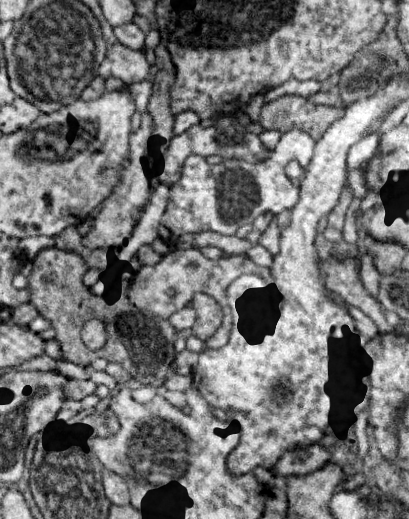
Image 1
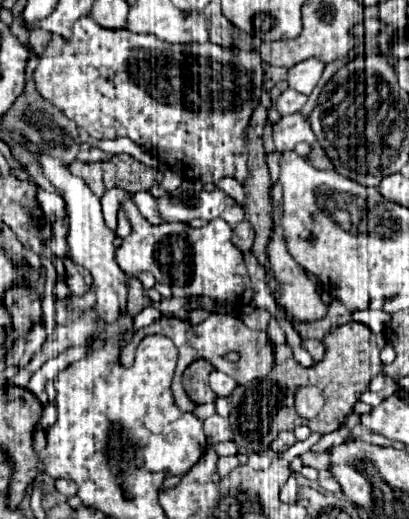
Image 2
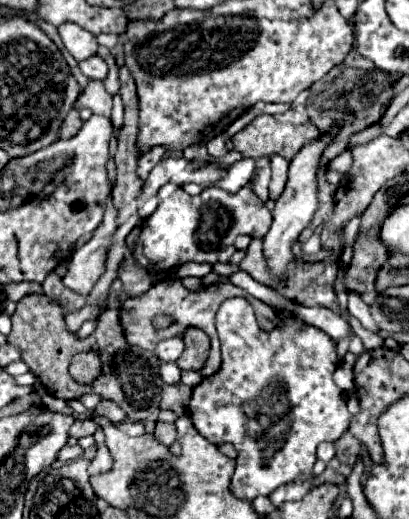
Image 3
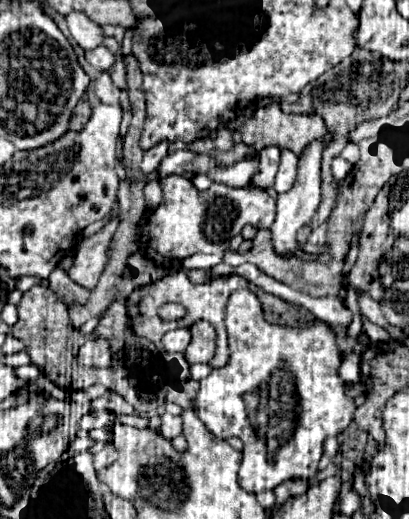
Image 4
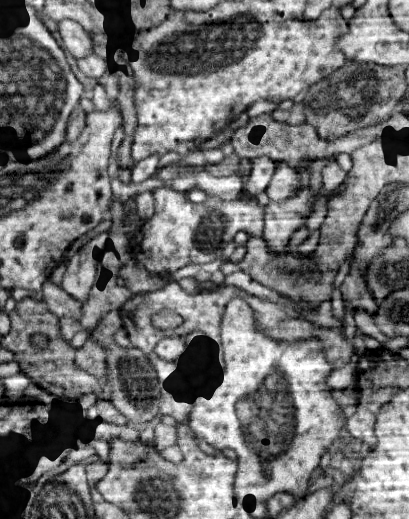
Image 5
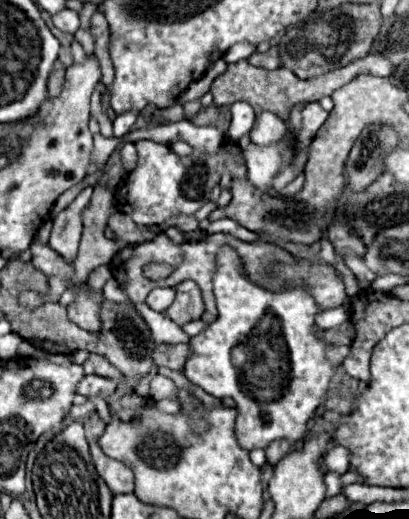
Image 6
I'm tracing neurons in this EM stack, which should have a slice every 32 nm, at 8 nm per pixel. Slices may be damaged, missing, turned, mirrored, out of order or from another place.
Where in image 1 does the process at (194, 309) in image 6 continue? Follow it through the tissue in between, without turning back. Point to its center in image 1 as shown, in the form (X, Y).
(209, 317)

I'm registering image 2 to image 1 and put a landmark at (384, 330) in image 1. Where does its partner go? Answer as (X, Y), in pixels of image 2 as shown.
(20, 383)

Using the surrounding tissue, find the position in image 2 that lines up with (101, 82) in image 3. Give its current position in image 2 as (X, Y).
(284, 115)

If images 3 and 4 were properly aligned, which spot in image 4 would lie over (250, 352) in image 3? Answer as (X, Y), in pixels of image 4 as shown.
(257, 343)

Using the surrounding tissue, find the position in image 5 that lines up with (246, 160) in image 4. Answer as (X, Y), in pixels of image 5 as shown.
(239, 169)

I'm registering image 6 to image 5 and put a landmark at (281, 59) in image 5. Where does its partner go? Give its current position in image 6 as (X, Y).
(255, 3)

